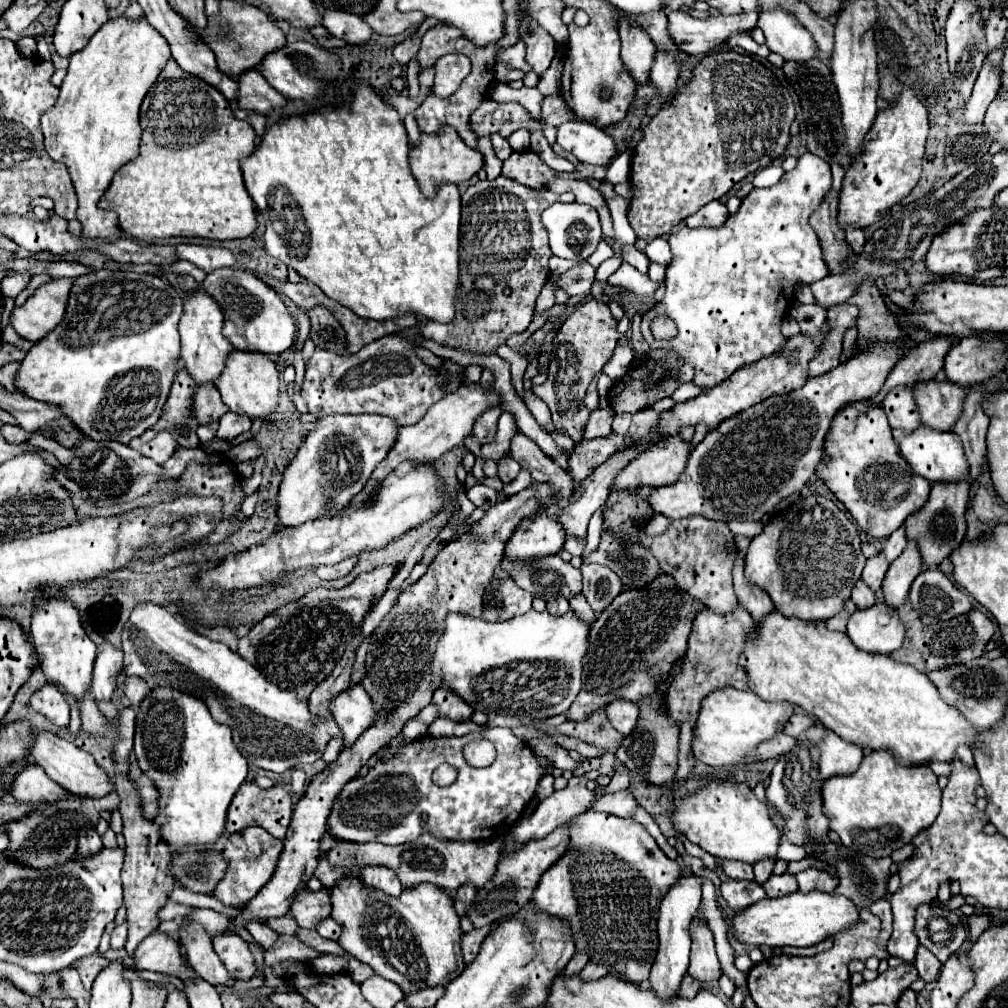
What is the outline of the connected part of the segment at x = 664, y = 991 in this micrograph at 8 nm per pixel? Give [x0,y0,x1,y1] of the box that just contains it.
[650,877,700,999]

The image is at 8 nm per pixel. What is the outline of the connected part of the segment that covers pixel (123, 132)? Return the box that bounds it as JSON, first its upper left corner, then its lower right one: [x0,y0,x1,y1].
[42,15,168,241]

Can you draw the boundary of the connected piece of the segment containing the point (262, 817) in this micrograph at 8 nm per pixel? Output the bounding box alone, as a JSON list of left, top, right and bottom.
[226,783,292,839]

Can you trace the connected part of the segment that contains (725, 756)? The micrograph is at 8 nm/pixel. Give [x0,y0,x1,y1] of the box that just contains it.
[692,687,792,769]

